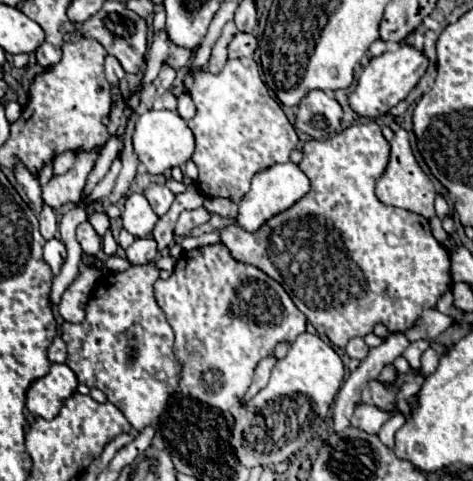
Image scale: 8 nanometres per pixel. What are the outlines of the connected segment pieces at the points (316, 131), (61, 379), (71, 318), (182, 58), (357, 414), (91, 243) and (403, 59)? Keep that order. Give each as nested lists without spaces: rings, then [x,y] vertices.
[[[309,91],[297,105],[295,127],[313,139],[327,139],[341,129],[341,105],[327,91]]]
[[[53,363],[51,371],[33,381],[27,389],[27,409],[43,419],[51,419],[59,413],[63,401],[77,391],[75,373],[61,363]]]
[[[81,265],[77,279],[65,289],[65,293],[61,295],[61,301],[59,301],[59,315],[65,321],[69,321],[69,323],[81,323],[83,321],[83,317],[85,317],[83,299],[85,299],[85,305],[87,305],[89,293],[91,293],[99,275],[101,275],[99,269]]]
[[[171,47],[169,49],[169,57],[165,59],[165,63],[173,69],[181,69],[185,65],[189,65],[189,57],[191,53],[187,53],[187,49],[179,49],[179,47]]]
[[[357,405],[355,411],[353,411],[353,417],[351,417],[351,425],[357,427],[357,429],[363,429],[367,433],[379,433],[381,425],[391,417],[393,413],[385,413],[385,411],[379,411],[377,407],[371,407],[371,405]]]
[[[87,221],[77,227],[77,241],[81,243],[83,251],[89,255],[95,255],[101,249],[101,237],[95,233],[95,229],[91,229]]]
[[[395,45],[389,51],[385,51],[383,55],[371,59],[357,81],[355,91],[349,95],[349,107],[365,119],[377,119],[381,115],[387,115],[391,111],[391,107],[395,107],[401,99],[407,97],[407,93],[419,83],[421,75],[427,69],[427,57],[423,57],[423,53],[415,47],[409,45]]]

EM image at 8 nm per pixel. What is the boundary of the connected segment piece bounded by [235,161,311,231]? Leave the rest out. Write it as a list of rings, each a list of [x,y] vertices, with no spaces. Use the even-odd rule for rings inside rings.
[[[287,161],[283,165],[271,165],[253,177],[249,193],[245,193],[243,199],[239,201],[239,213],[237,213],[235,221],[245,231],[255,231],[255,229],[259,229],[259,225],[263,225],[263,221],[271,219],[275,213],[281,213],[283,209],[289,209],[295,201],[299,201],[299,197],[303,197],[309,191],[309,187],[311,187],[311,183],[309,183],[307,175],[299,169],[299,165],[295,165],[291,161]]]

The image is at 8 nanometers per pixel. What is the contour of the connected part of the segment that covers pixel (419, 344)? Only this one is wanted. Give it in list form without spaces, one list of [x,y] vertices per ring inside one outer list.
[[[413,341],[413,343],[403,351],[403,357],[409,361],[409,365],[411,365],[413,369],[419,369],[419,367],[421,367],[419,359],[421,359],[421,353],[423,353],[427,347],[429,347],[429,341]]]

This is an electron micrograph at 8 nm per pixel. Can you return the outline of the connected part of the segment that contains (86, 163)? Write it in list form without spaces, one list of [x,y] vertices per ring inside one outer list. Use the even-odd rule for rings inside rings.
[[[95,149],[95,153],[79,153],[71,171],[59,177],[51,177],[51,181],[43,189],[43,199],[47,201],[47,205],[57,209],[69,201],[79,201],[81,191],[85,187],[85,179],[93,169],[99,153],[101,149]]]

